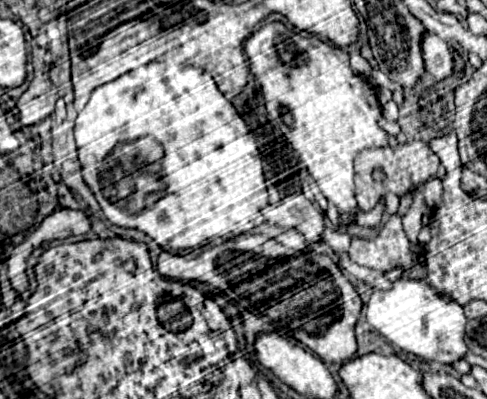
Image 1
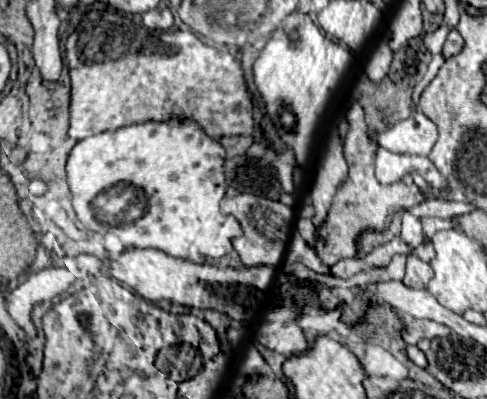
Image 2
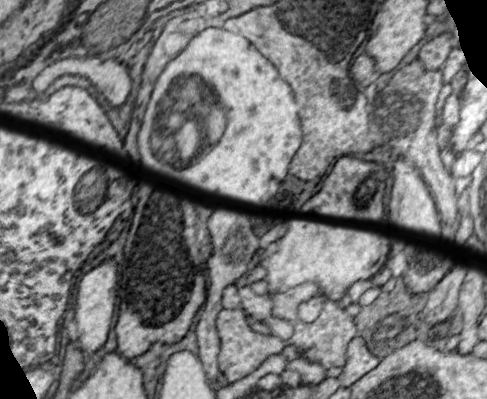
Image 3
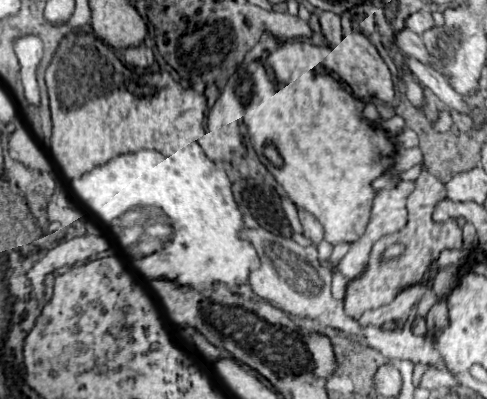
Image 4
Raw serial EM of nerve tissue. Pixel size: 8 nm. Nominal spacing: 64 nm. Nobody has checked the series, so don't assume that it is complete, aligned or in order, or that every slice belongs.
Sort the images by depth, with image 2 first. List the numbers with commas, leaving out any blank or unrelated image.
2, 4, 3, 1

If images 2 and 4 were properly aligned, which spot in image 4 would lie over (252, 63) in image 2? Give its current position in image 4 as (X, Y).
(207, 108)

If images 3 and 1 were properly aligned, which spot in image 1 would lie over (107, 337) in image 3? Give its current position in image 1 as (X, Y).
(319, 364)

